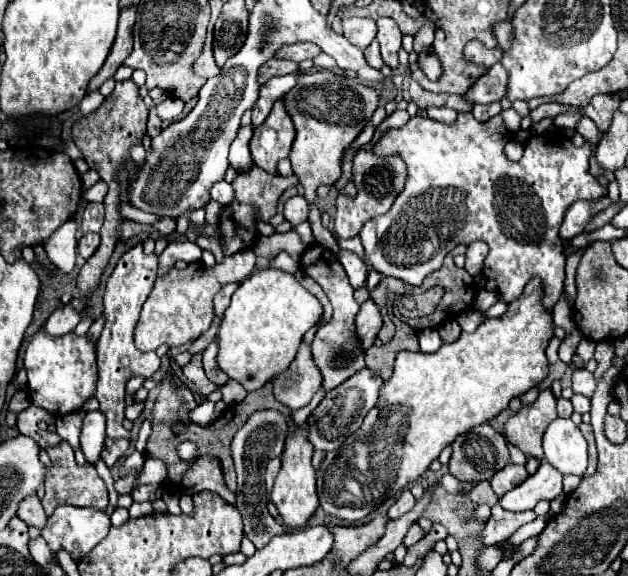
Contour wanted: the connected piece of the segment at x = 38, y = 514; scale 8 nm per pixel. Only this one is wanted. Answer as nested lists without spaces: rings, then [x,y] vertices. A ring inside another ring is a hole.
[[[36,495],[32,497],[26,497],[20,505],[18,505],[18,511],[16,515],[28,523],[28,525],[36,525],[36,527],[42,527],[42,521],[46,521],[46,513],[40,505],[40,499]]]

